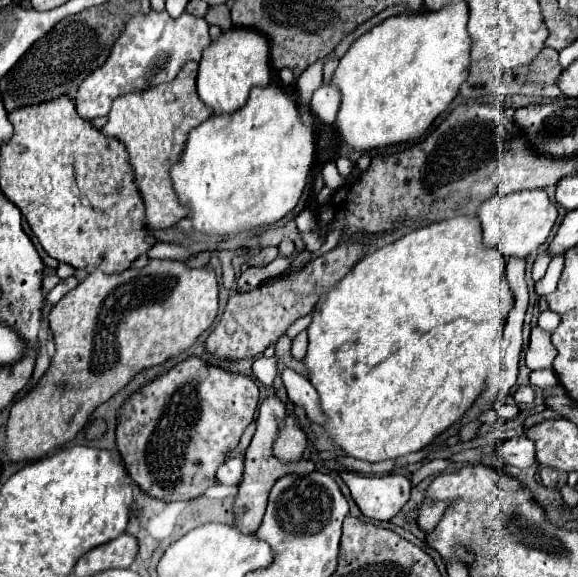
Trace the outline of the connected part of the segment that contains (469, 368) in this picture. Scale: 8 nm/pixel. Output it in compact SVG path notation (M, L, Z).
M534 189L534 191L516 191L516 193L508 193L508 195L496 195L480 205L476 217L452 217L452 219L446 219L440 223L430 223L426 227L420 227L420 229L406 233L398 241L394 241L382 249L376 249L374 253L368 253L334 289L330 289L328 293L324 293L318 299L318 303L312 311L312 323L308 327L308 351L304 357L304 365L308 371L310 383L316 387L316 391L320 395L320 407L324 413L322 429L346 455L360 459L360 461L376 463L376 461L398 459L402 455L416 453L416 451L428 447L452 423L460 421L462 415L472 407L476 397L482 393L486 379L492 371L490 353L502 341L508 311L514 305L514 295L512 295L508 281L506 281L504 257L506 259L510 259L510 257L526 259L534 249L538 249L538 245L542 245L548 239L548 235L556 223L558 211L556 211L556 205L550 203L544 189Z

